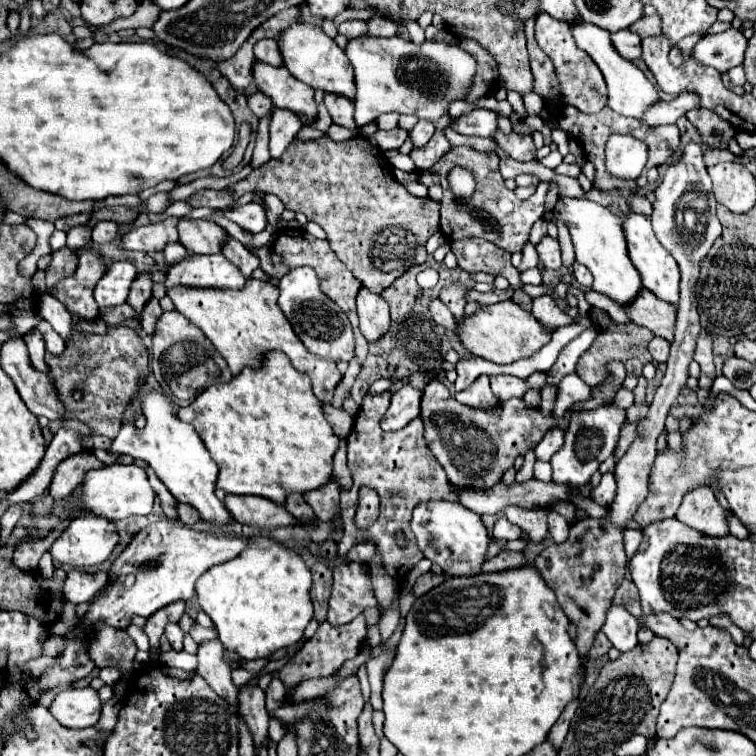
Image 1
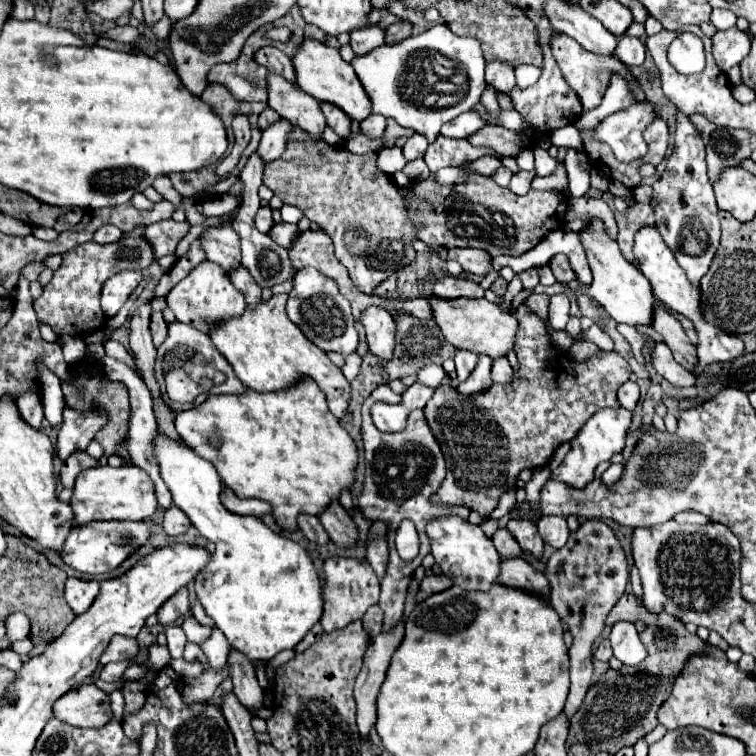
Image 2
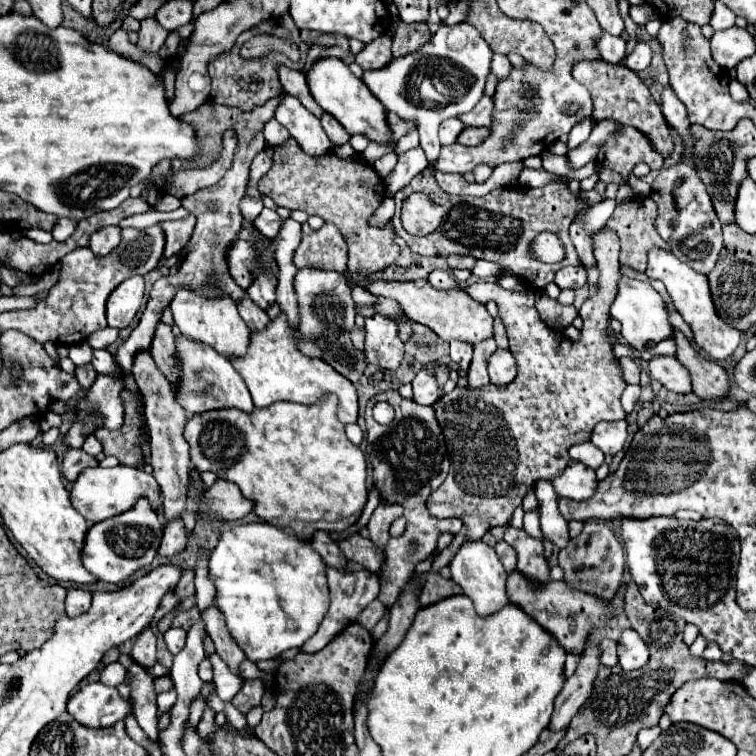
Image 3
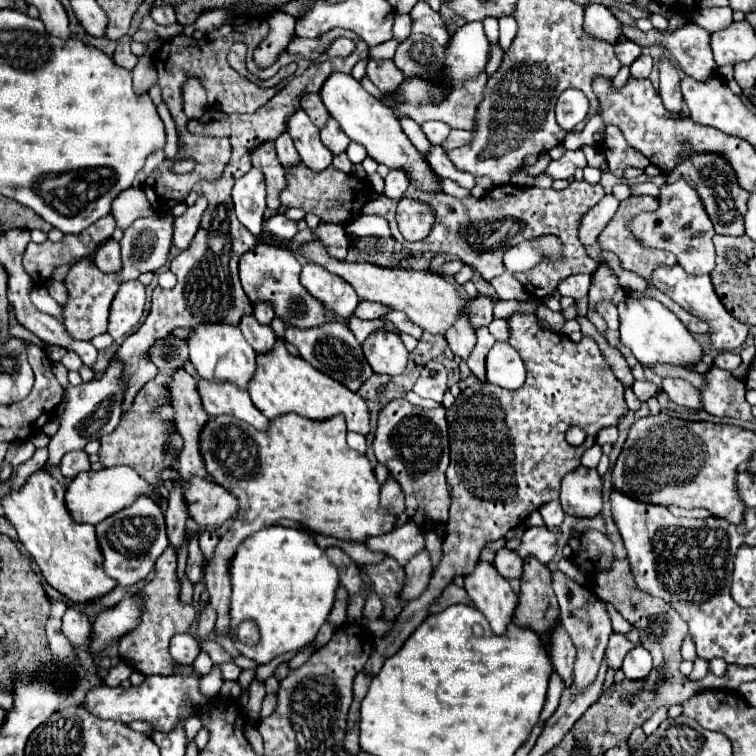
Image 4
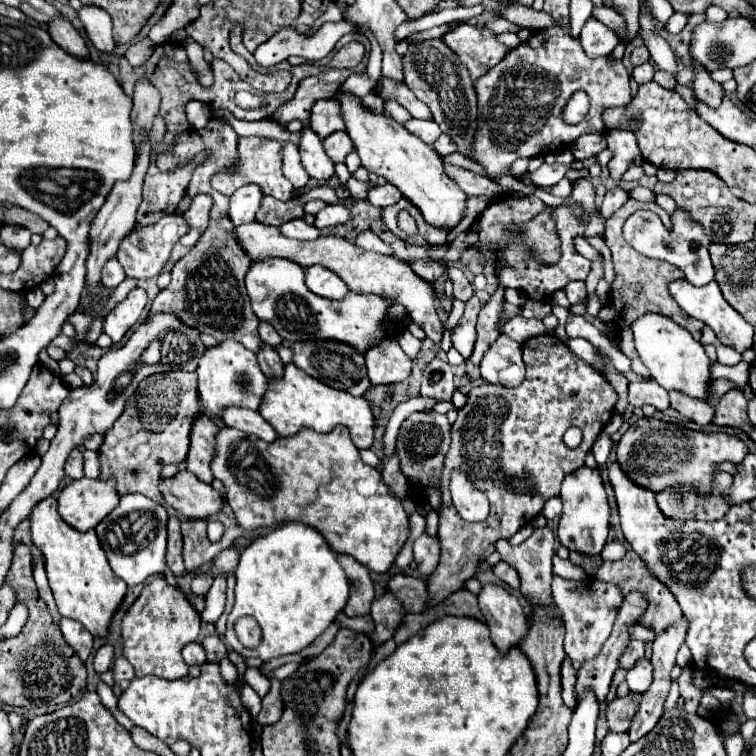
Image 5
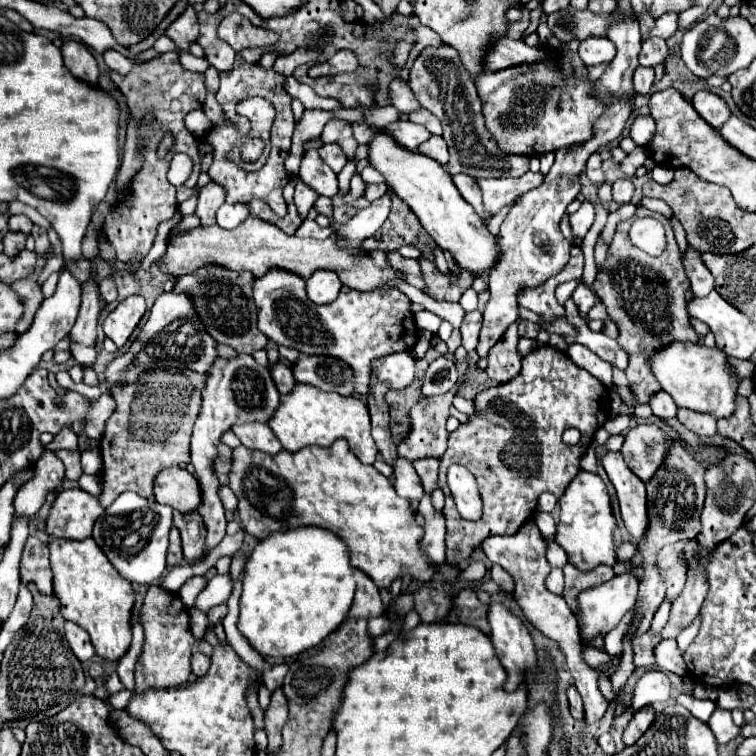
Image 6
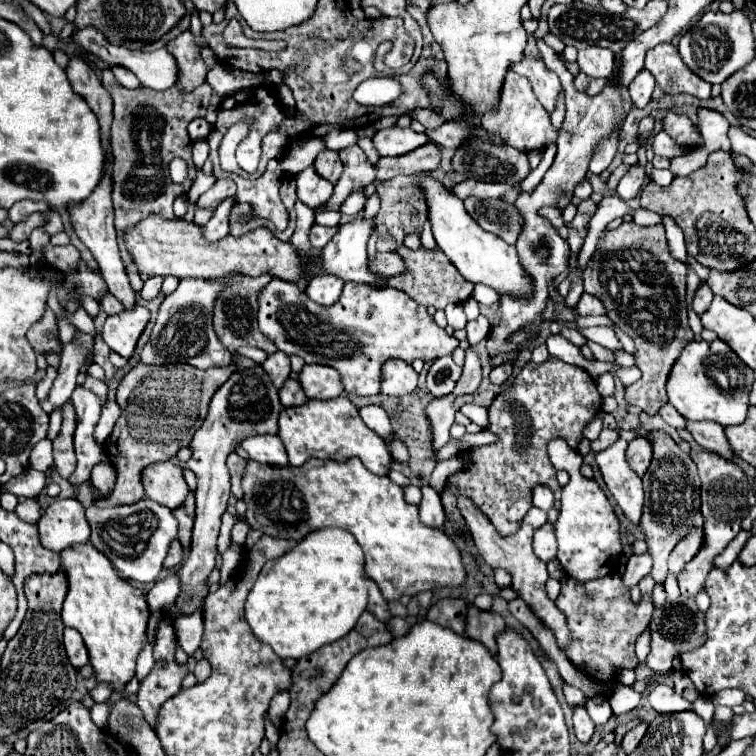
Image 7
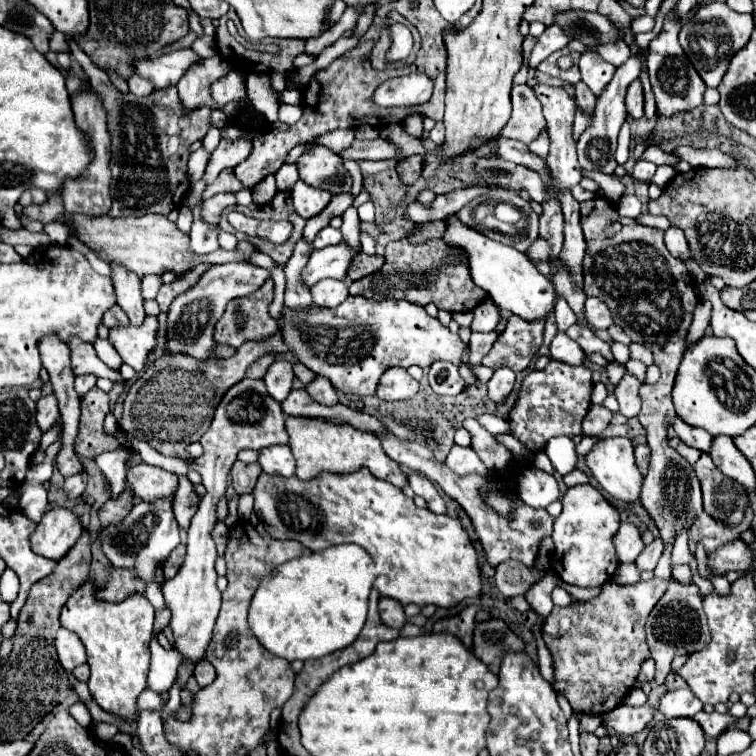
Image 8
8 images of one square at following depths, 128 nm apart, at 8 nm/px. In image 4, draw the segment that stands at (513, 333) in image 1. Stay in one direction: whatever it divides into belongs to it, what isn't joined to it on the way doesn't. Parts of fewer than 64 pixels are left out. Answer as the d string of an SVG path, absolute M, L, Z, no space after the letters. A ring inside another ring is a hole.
M316 240L304 242L304 244L288 242L288 246L296 246L300 250L300 254L306 256L310 262L316 262L316 264L324 266L326 270L348 280L352 284L352 288L356 290L356 294L360 296L360 300L374 300L388 308L402 310L414 324L418 324L422 330L426 330L430 334L446 334L456 324L456 318L460 318L460 314L464 314L464 308L468 308L468 312L466 312L468 320L476 320L476 330L480 326L488 326L492 322L492 300L488 296L478 294L468 306L468 300L462 298L460 290L454 284L450 284L448 280L444 280L440 274L436 276L432 272L418 272L418 270L408 270L408 268L380 268L380 266L374 266L368 262L340 262L340 260L334 260L332 256L328 256L326 248Z

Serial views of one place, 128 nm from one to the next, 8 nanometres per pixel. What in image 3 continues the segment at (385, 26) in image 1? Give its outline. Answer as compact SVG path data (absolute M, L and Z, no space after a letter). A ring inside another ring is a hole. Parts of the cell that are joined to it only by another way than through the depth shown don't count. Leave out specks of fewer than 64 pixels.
M396 18L392 28L394 28L394 36L392 36L392 54L394 56L404 56L404 54L414 52L422 42L426 42L430 38L426 24L408 26L400 18Z

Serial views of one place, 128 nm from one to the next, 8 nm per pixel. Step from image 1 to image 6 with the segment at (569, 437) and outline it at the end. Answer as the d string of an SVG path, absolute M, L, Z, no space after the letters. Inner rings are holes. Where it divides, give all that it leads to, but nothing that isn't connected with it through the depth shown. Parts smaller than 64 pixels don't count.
M580 470L576 478L572 478L570 486L558 500L560 504L560 522L556 532L556 542L566 550L568 562L578 566L580 570L590 570L598 564L616 564L616 544L612 532L616 528L616 518L612 514L610 496L606 484L598 474L590 474Z

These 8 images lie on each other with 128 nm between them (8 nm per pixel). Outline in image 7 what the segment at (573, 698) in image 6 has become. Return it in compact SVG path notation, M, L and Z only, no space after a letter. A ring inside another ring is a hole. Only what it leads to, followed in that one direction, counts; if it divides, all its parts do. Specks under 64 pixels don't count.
M582 704L574 706L574 716L572 716L572 724L574 724L574 732L576 732L576 738L580 742L588 742L590 736L594 734L594 722L590 720L586 708Z

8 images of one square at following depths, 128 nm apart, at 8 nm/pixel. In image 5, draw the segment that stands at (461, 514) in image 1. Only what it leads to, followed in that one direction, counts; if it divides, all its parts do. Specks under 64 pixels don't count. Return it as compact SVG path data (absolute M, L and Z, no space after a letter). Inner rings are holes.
M486 582L478 594L478 606L490 628L492 642L500 652L518 646L528 630L528 618L518 598L510 594L502 584Z

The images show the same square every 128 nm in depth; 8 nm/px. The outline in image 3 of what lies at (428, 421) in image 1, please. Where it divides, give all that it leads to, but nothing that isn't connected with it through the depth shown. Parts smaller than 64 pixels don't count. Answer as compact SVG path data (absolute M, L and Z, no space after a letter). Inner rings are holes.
M608 226L596 230L596 234L592 234L592 246L594 246L594 256L596 256L596 262L598 262L598 270L600 270L600 290L594 298L586 300L584 302L584 328L582 328L582 338L578 342L572 342L568 340L564 334L560 332L554 332L548 324L544 324L536 312L536 306L534 306L534 292L510 292L510 290L502 290L502 286L498 282L474 282L466 288L460 288L464 292L468 292L474 300L485 304L490 300L494 300L498 304L498 310L500 310L500 318L506 326L506 334L508 334L508 340L510 340L510 352L514 354L516 358L516 366L518 366L518 374L516 378L508 384L508 386L496 386L496 384L488 384L488 386L482 386L482 388L460 388L456 386L450 394L444 394L436 404L434 404L434 410L436 410L436 420L440 422L440 428L444 430L444 440L446 440L446 448L448 448L448 456L450 456L450 472L446 476L446 480L442 482L442 486L432 492L432 504L428 510L432 516L436 518L450 518L450 516L456 516L460 518L466 526L468 526L468 540L480 540L484 536L484 532L492 526L500 526L500 524L508 524L512 512L516 506L522 504L522 498L524 494L534 486L536 480L552 480L556 474L560 474L566 464L570 462L570 456L568 456L568 448L572 444L582 444L582 442L588 442L590 438L590 432L592 428L602 422L602 420L622 420L626 418L626 412L622 410L620 406L620 394L622 390L626 388L626 382L622 378L622 370L620 366L616 364L616 358L612 354L612 348L610 348L610 338L608 338L608 310L610 310L610 304L616 296L616 284L618 284L618 278L620 278L620 264L618 264L618 250L620 250L620 238L616 238L616 232L614 230L608 230ZM442 270L430 272L428 282L430 282L436 290L454 290L454 288L460 288L458 282L456 282L448 272L442 272Z

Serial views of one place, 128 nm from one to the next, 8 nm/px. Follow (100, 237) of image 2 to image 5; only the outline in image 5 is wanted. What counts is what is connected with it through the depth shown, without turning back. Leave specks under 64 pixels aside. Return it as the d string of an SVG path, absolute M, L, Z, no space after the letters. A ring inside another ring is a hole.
M110 258L104 264L104 270L102 270L102 282L104 282L104 286L116 288L124 278L126 278L126 274L124 274L124 268L120 266L120 262L116 258Z

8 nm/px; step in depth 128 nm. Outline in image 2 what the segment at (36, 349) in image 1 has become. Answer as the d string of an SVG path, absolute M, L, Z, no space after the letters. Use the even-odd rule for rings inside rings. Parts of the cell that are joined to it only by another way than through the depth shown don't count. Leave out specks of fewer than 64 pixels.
M38 362L38 380L40 380L40 392L42 392L42 402L44 402L44 416L50 422L50 426L58 426L62 422L62 412L64 412L64 396L60 390L60 378L50 372Z

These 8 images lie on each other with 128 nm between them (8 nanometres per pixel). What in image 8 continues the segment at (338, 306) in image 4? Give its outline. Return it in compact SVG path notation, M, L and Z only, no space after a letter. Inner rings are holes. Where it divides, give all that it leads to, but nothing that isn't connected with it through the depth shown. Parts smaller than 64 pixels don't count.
M332 278L316 282L316 286L312 286L310 292L312 292L312 302L316 306L324 306L324 308L334 308L348 298L346 282L332 280Z

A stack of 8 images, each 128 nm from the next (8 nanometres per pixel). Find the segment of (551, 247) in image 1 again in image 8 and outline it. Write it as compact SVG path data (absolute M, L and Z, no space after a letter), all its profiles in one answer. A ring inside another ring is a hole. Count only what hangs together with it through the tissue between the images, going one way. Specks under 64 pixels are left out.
M586 298L584 316L586 316L588 324L592 324L598 330L606 330L612 324L612 316L610 316L608 306L598 298Z

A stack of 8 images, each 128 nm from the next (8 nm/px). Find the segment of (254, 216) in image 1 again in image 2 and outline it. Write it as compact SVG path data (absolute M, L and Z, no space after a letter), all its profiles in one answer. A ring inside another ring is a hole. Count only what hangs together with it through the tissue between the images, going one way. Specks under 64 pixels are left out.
M260 206L260 210L256 212L256 228L260 230L260 232L268 232L270 230L270 226L274 224L272 222L272 212L270 212L270 206Z

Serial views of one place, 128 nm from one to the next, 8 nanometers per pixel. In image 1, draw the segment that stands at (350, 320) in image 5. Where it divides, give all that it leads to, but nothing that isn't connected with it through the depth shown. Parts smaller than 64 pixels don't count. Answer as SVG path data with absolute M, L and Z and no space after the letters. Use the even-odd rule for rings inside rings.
M180 218L178 236L180 244L188 252L196 254L220 252L220 246L226 240L226 232L212 220L192 220L192 218Z

